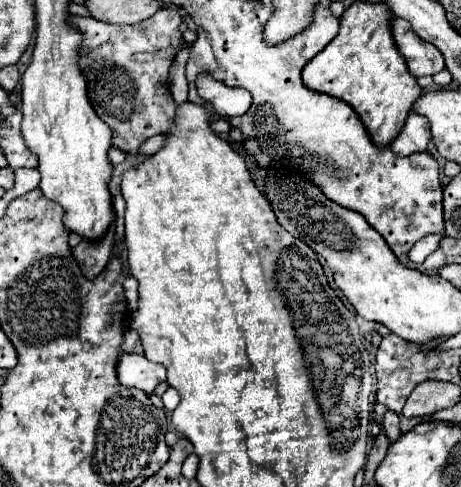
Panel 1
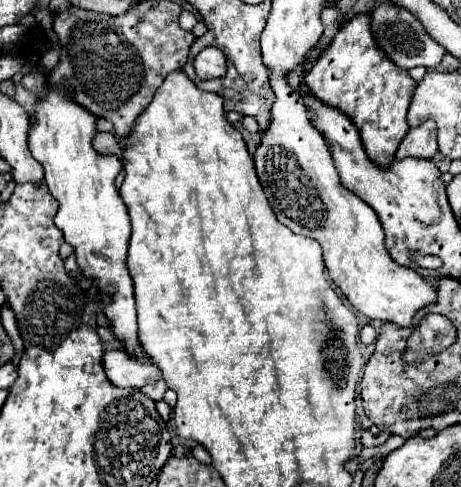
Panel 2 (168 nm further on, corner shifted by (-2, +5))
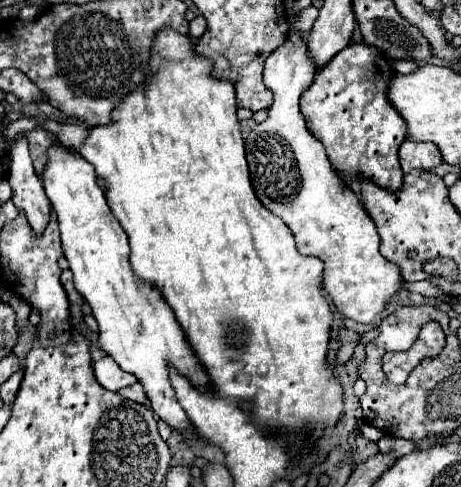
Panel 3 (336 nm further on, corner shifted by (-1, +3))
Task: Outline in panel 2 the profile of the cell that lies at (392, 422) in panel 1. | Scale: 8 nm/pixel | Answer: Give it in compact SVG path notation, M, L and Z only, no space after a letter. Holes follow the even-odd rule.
M364 432L364 434L362 434L362 446L380 446L380 444L384 444L388 438L390 438L388 432L380 432L378 436L372 436L370 432Z

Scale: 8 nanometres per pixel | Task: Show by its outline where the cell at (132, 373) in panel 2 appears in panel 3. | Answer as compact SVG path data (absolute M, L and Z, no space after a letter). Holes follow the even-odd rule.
M105 356L101 360L97 360L93 364L93 370L95 370L95 376L99 380L99 384L111 392L119 392L131 384L137 382L137 378L129 372L123 372L119 368L119 364L111 358L111 356Z

